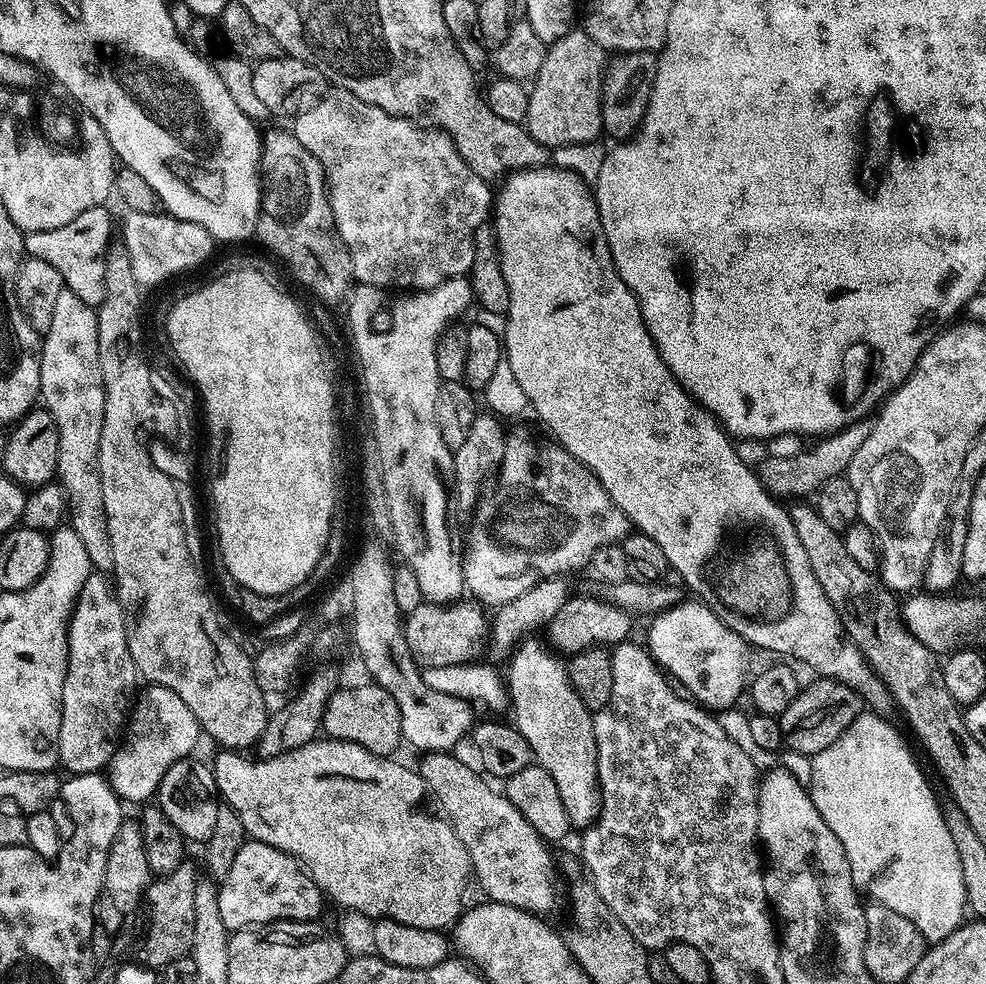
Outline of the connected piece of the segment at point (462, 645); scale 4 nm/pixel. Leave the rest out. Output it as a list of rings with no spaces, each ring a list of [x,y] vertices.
[[[472,598],[446,604],[422,602],[403,617],[406,646],[421,669],[479,661],[484,647],[487,649],[490,644],[490,616],[484,612],[487,612],[485,605]]]

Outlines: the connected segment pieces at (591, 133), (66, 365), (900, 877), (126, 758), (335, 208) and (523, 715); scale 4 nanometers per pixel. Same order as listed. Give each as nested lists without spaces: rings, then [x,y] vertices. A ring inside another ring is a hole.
[[[582,30],[567,32],[565,36],[548,45],[548,53],[542,62],[542,70],[538,70],[536,79],[530,84],[526,121],[528,133],[549,150],[562,148],[565,144],[590,144],[599,141],[604,132],[600,91],[604,86],[605,71],[604,48],[598,46],[598,42],[594,42],[594,38],[590,38]]]
[[[64,287],[54,305],[54,319],[50,330],[43,333],[40,345],[40,395],[43,407],[48,409],[58,426],[58,483],[68,495],[67,523],[82,538],[86,554],[90,554],[93,569],[105,574],[111,573],[114,550],[110,550],[110,534],[106,526],[106,506],[102,506],[102,478],[98,466],[98,450],[102,438],[102,418],[104,417],[104,383],[102,366],[98,362],[98,318],[93,305],[82,302],[78,294]]]
[[[880,714],[861,715],[859,721],[853,723],[842,733],[838,738],[838,742],[830,742],[830,746],[826,746],[826,750],[822,750],[816,756],[811,757],[810,764],[812,764],[812,769],[808,772],[806,784],[810,789],[812,801],[818,810],[818,814],[822,814],[826,826],[830,826],[830,830],[834,830],[834,838],[838,838],[838,842],[842,842],[842,850],[846,850],[846,858],[850,862],[850,874],[853,882],[856,883],[857,889],[864,894],[869,892],[873,896],[871,899],[875,903],[881,904],[883,908],[894,910],[894,914],[898,914],[911,927],[918,929],[921,936],[928,942],[945,940],[956,928],[964,924],[966,920],[964,912],[966,916],[968,902],[966,882],[963,881],[962,862],[955,846],[955,840],[952,837],[949,821],[946,819],[946,812],[944,816],[939,802],[936,801],[935,790],[928,785],[928,780],[924,777],[919,762],[912,757],[907,742],[900,737],[899,730],[888,721],[888,718]]]
[[[148,684],[145,689],[145,692],[143,689],[139,693],[131,709],[126,735],[106,772],[106,779],[117,796],[129,805],[143,805],[151,801],[160,789],[166,770],[170,770],[174,762],[189,759],[195,753],[192,751],[195,750],[196,743],[202,740],[198,718],[194,718],[190,706],[186,706],[186,702],[182,702],[182,698],[174,694],[174,690],[157,684]]]
[[[332,90],[332,93],[321,95],[312,101],[307,108],[300,109],[291,121],[290,131],[292,135],[318,158],[318,162],[324,171],[324,183],[328,185],[328,201],[334,214],[336,233],[346,246],[352,263],[352,275],[361,284],[373,284],[376,288],[385,290],[423,290],[433,288],[450,278],[459,276],[467,277],[472,271],[474,262],[474,238],[480,228],[485,227],[487,218],[494,208],[494,192],[489,181],[478,178],[474,170],[462,158],[457,150],[452,137],[439,128],[422,128],[413,120],[405,120],[403,116],[391,116],[386,114],[378,106],[370,106],[370,102],[362,102],[362,98],[354,98],[354,94],[343,90]]]
[[[524,638],[516,645],[514,651],[511,653],[510,659],[512,661],[508,664],[508,672],[506,671],[506,683],[508,686],[508,699],[510,701],[510,716],[514,721],[514,726],[522,734],[522,738],[526,738],[526,742],[530,746],[535,763],[540,767],[546,769],[550,774],[550,778],[554,778],[554,786],[558,786],[558,795],[562,798],[562,807],[566,809],[566,818],[569,825],[573,829],[583,830],[588,827],[589,824],[593,824],[596,821],[597,816],[600,814],[600,779],[598,778],[598,754],[596,753],[596,739],[594,738],[594,726],[592,725],[593,713],[584,705],[582,698],[578,698],[578,694],[574,690],[574,686],[570,682],[568,677],[568,669],[565,661],[555,651],[548,652],[549,645],[543,644],[540,640],[529,640]]]

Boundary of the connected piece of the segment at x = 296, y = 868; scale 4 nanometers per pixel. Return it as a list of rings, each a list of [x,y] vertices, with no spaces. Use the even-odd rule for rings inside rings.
[[[249,839],[238,850],[230,874],[218,884],[218,911],[229,933],[275,920],[306,920],[316,922],[324,912],[326,897],[309,878],[304,865],[293,856],[266,842]]]

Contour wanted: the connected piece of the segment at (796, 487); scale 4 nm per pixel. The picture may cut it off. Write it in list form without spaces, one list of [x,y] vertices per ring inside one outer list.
[[[865,418],[863,420],[856,420],[853,424],[846,428],[841,428],[840,431],[825,435],[823,438],[817,439],[813,448],[805,447],[803,451],[794,454],[793,457],[776,458],[770,455],[763,457],[760,468],[758,467],[758,475],[760,481],[764,484],[764,489],[771,492],[777,498],[784,498],[783,496],[796,496],[792,498],[808,498],[815,493],[816,489],[826,483],[827,480],[833,480],[836,476],[844,476],[847,473],[850,462],[854,458],[854,454],[858,454],[858,446],[862,446],[862,442],[866,442],[866,438],[870,435],[872,429],[872,420]]]

